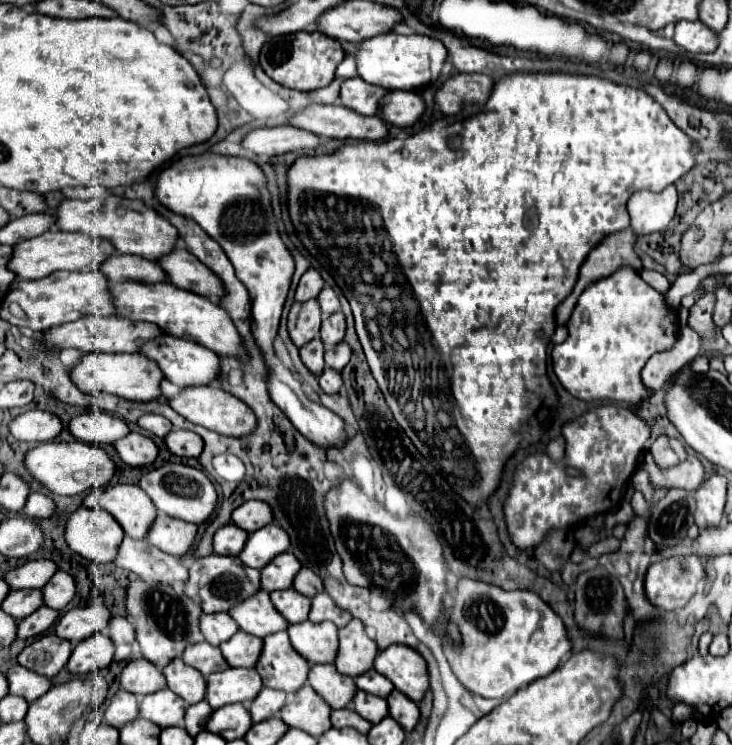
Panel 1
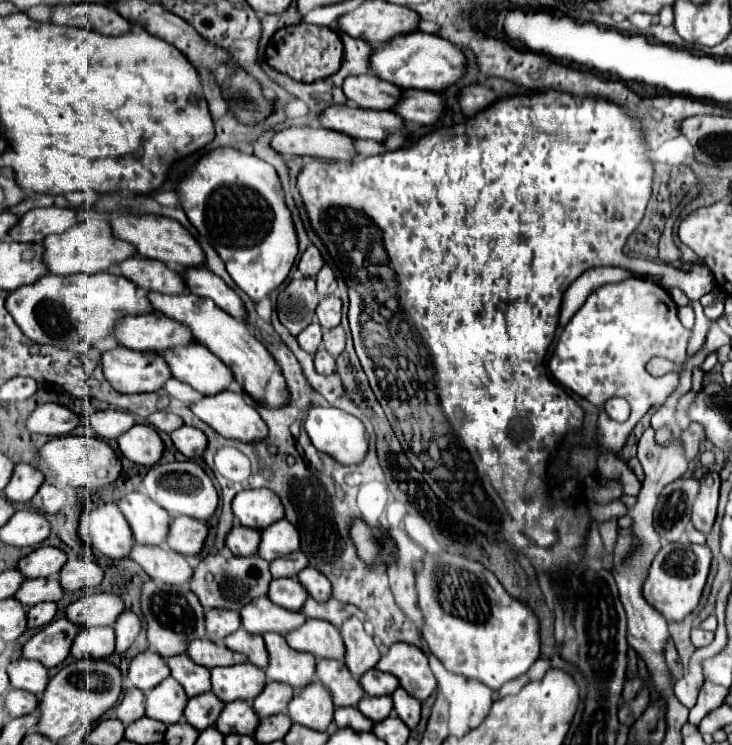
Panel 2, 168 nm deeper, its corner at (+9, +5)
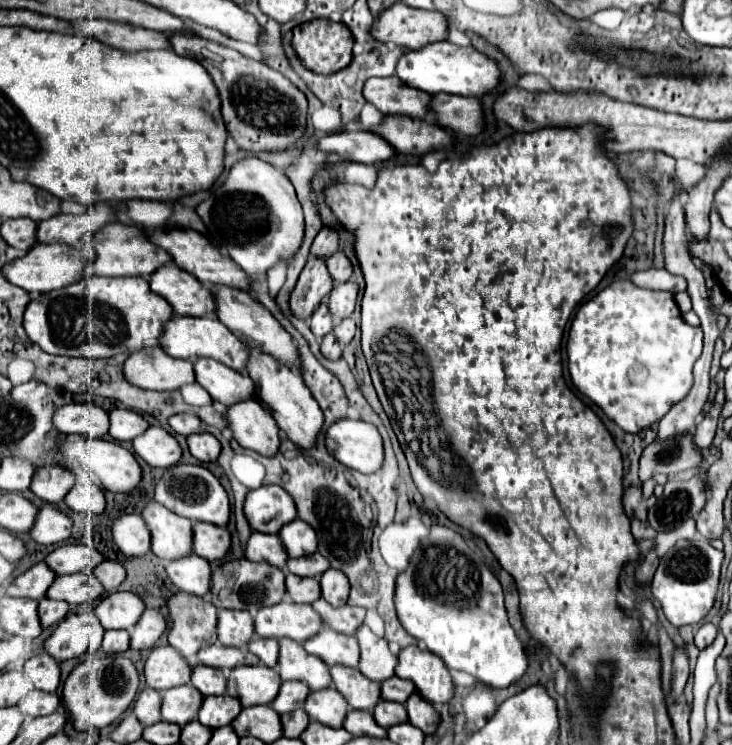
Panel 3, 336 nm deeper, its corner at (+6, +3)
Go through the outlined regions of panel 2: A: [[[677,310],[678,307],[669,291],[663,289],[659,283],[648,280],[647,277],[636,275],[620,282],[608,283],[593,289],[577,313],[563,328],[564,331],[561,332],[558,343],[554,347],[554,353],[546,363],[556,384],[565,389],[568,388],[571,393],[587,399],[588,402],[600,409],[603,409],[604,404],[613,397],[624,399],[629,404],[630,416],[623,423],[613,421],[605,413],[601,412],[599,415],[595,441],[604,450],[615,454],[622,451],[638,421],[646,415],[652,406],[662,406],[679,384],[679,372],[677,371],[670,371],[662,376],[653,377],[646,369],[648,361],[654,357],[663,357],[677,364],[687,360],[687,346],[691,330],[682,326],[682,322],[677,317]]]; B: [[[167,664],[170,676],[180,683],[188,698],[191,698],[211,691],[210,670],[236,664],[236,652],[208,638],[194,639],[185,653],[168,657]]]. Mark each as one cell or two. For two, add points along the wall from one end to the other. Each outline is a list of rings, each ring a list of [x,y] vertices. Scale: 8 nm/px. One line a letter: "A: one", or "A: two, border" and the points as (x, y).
A: one
B: two, border (185, 651), (197, 664), (209, 670)

